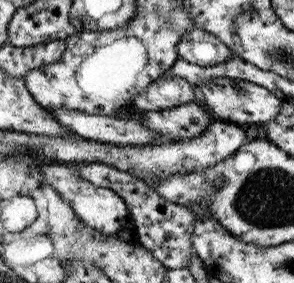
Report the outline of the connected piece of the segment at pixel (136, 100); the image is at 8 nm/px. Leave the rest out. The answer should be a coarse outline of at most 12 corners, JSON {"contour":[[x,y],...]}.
{"contour":[[167,76],[132,98],[142,111],[168,110],[199,97],[183,78]]}

